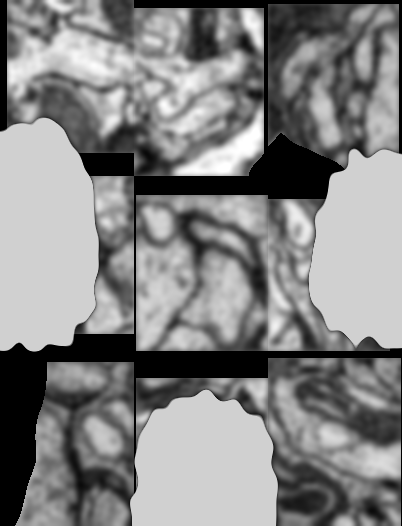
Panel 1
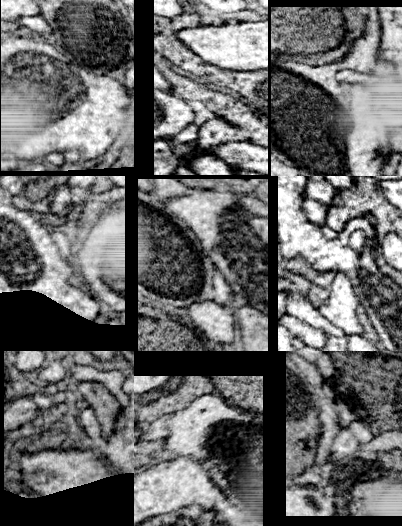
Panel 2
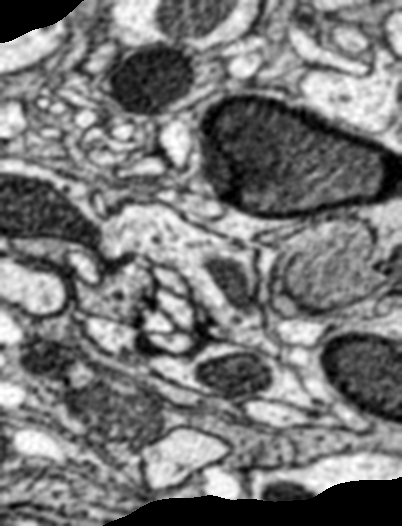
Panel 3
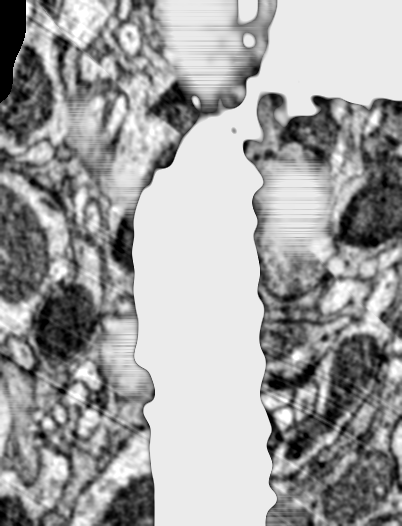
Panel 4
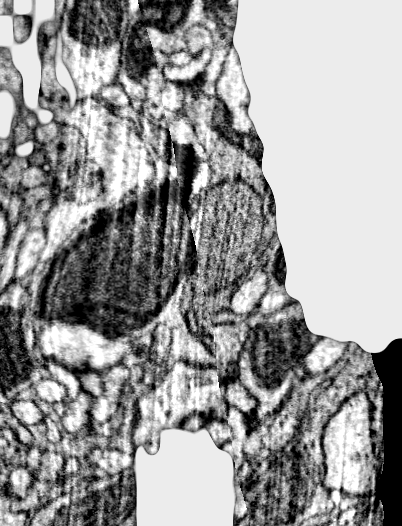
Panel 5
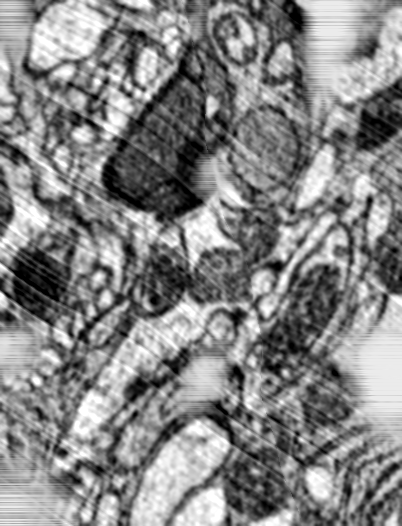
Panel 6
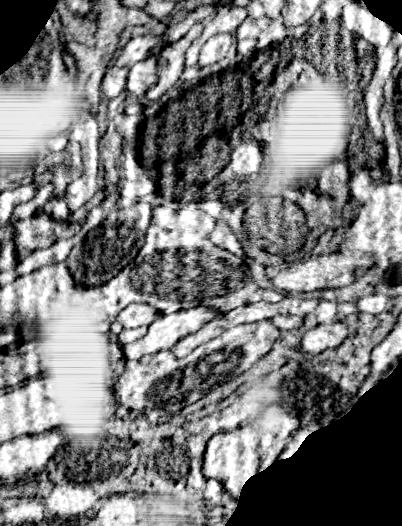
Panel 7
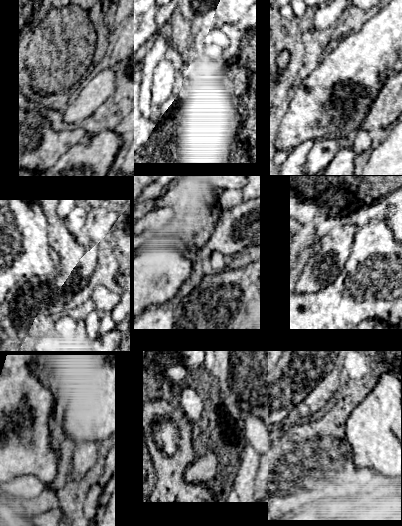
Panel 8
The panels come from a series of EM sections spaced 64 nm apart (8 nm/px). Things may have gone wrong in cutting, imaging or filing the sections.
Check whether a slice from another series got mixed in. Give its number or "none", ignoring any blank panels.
1

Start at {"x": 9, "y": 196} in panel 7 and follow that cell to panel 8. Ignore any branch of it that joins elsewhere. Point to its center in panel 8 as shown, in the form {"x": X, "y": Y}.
{"x": 66, "y": 328}

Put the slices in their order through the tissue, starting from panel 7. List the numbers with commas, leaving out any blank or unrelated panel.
7, 6, 8, 4, 3, 5, 2

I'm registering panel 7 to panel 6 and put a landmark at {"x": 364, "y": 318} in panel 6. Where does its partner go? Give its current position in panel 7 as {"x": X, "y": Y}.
{"x": 243, "y": 410}

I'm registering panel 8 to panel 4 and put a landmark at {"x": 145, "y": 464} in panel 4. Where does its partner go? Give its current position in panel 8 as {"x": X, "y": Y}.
{"x": 357, "y": 65}

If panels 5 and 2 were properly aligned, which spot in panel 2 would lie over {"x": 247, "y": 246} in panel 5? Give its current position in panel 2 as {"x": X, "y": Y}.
{"x": 156, "y": 326}

